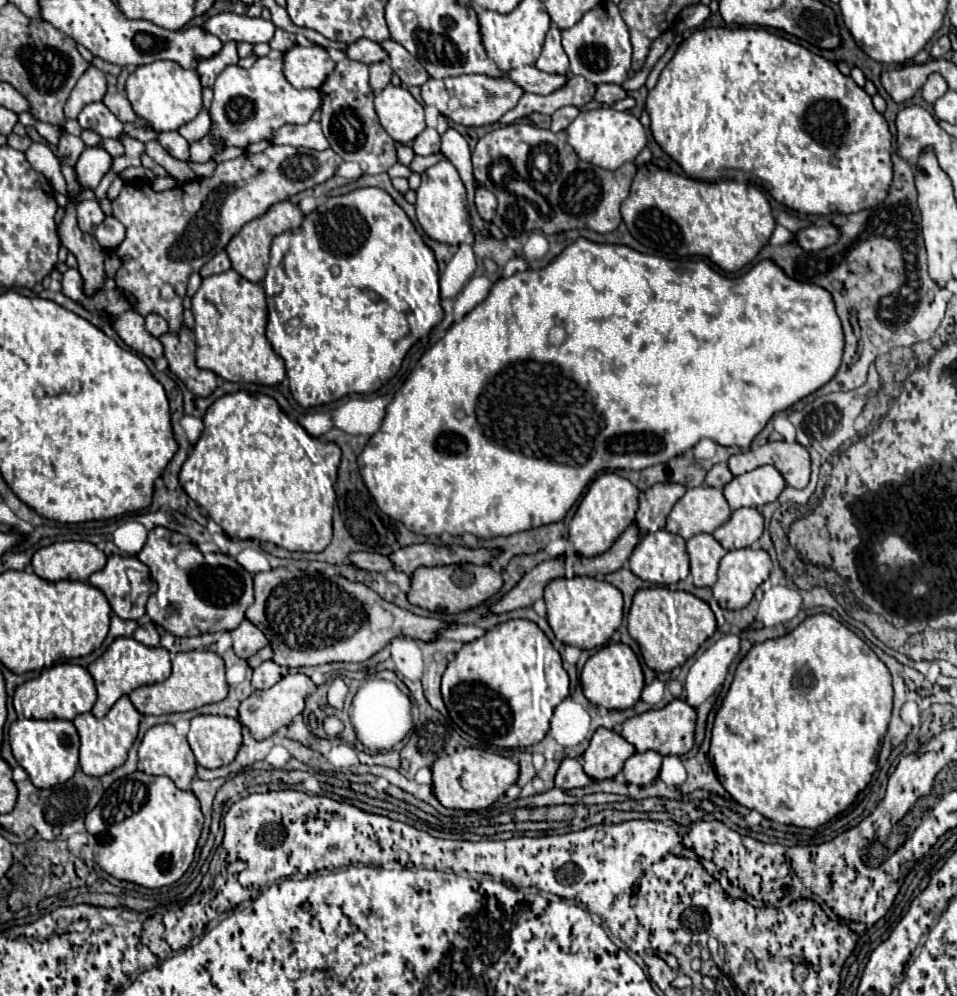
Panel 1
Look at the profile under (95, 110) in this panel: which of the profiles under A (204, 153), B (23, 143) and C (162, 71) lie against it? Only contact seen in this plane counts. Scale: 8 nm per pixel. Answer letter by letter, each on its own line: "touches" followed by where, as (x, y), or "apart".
A: apart
B: apart
C: apart

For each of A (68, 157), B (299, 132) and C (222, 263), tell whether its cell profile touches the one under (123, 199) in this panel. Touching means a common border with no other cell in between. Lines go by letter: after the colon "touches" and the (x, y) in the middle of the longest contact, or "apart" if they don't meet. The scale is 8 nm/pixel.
A: apart
B: touches (301, 146)
C: touches (211, 258)

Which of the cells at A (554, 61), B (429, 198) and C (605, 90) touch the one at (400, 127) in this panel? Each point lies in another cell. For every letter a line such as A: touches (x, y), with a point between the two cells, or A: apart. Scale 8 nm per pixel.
A: apart
B: apart
C: apart

